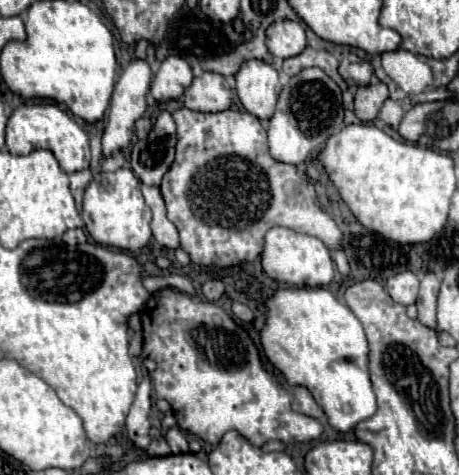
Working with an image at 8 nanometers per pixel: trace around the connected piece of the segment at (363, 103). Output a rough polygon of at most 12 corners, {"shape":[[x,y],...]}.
{"shape":[[384,82],[360,86],[354,112],[362,122],[372,122],[384,100]]}

